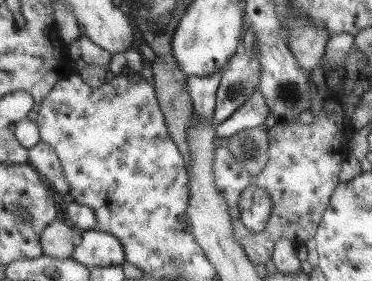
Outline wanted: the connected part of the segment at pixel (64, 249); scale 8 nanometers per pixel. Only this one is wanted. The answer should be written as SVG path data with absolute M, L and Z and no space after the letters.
M58 219L54 220L40 234L43 253L58 259L72 258L75 250L72 242L72 226Z

